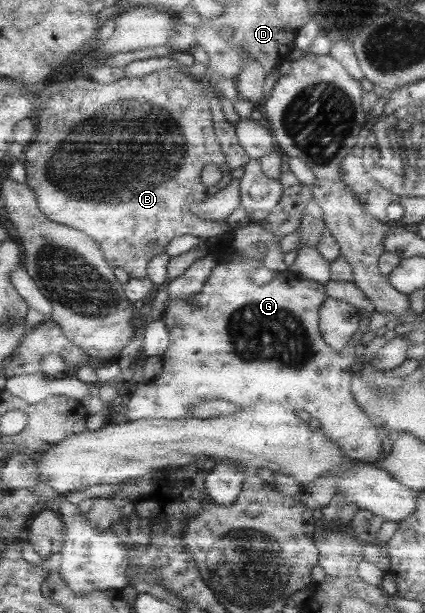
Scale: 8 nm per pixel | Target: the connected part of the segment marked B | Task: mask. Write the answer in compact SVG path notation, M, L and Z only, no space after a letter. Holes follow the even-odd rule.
M166 68L162 72L154 72L138 78L138 80L132 80L132 78L124 76L122 80L118 79L109 84L98 84L92 79L86 79L74 74L71 81L51 84L48 87L41 85L35 88L35 93L32 95L37 103L35 121L38 127L33 143L24 149L25 158L23 163L27 170L26 183L35 192L40 211L49 220L64 224L64 226L70 226L70 228L80 228L82 232L88 232L88 236L92 236L100 244L100 248L104 248L104 256L108 256L108 264L112 264L112 268L122 268L131 278L147 278L147 268L151 260L156 256L165 254L166 248L174 238L191 235L207 240L234 230L225 221L204 220L204 218L200 218L200 216L196 216L195 213L191 212L192 205L198 205L212 199L212 196L226 188L233 180L230 176L232 170L227 163L227 156L224 154L223 147L215 131L209 87L198 76L189 75L174 68ZM206 164L214 164L222 173L221 180L213 187L204 186L202 180L200 180L202 170L204 170Z

